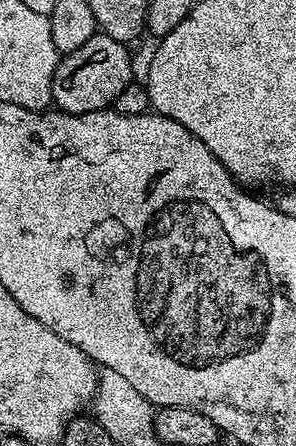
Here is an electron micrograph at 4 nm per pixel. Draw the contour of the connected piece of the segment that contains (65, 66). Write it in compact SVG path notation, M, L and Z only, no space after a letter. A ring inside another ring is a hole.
M97 34L90 38L90 42L86 42L86 46L78 46L78 50L67 53L57 63L56 73L52 79L53 105L59 111L70 113L71 116L102 112L115 105L118 93L134 80L128 50L114 38Z

